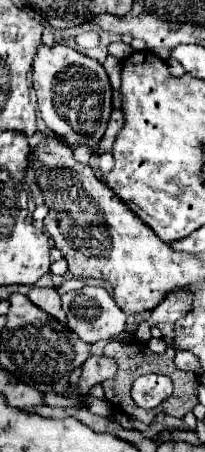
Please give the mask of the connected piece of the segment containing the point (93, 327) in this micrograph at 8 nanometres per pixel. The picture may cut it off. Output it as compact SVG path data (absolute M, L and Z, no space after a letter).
M86 285L78 291L70 291L62 295L62 307L68 315L70 329L84 341L84 343L96 343L96 341L108 341L118 337L124 331L126 325L126 313L114 303L114 297L104 287L92 287Z

